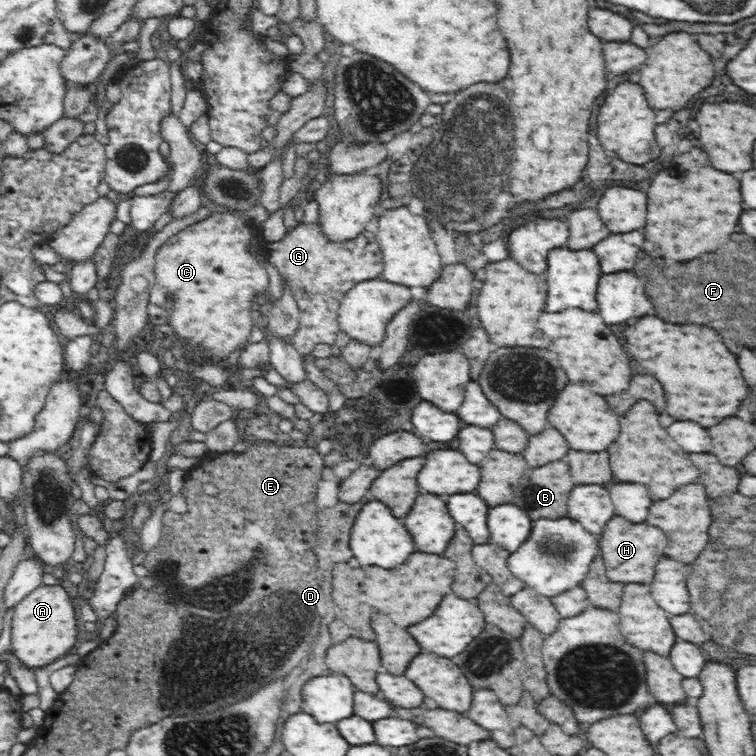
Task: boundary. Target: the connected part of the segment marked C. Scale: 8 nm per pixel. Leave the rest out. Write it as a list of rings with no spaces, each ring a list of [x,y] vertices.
[[[212,212],[210,217],[191,224],[168,238],[156,254],[155,284],[150,292],[149,303],[160,308],[169,308],[170,315],[167,316],[166,323],[176,332],[176,336],[196,346],[200,362],[208,362],[210,358],[225,360],[226,356],[236,352],[240,346],[246,346],[254,328],[266,326],[268,314],[258,316],[256,320],[254,304],[260,292],[270,290],[270,280],[266,268],[262,266],[262,248],[260,260],[256,258],[256,254],[250,254],[250,246],[254,244],[254,236],[250,232],[252,228],[246,222],[238,220],[234,214]]]

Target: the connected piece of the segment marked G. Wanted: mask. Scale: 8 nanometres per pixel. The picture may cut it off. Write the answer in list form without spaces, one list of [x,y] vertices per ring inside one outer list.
[[[300,222],[289,234],[286,232],[282,241],[271,243],[269,262],[270,265],[278,269],[282,279],[286,279],[290,287],[292,287],[295,300],[298,307],[300,307],[299,327],[296,328],[292,336],[291,344],[294,345],[294,348],[302,358],[312,354],[316,344],[334,345],[334,341],[340,336],[338,309],[342,299],[360,282],[380,278],[383,271],[383,257],[375,234],[365,231],[355,240],[334,243],[324,237],[322,227],[320,227],[318,222],[310,223],[310,225]]]

